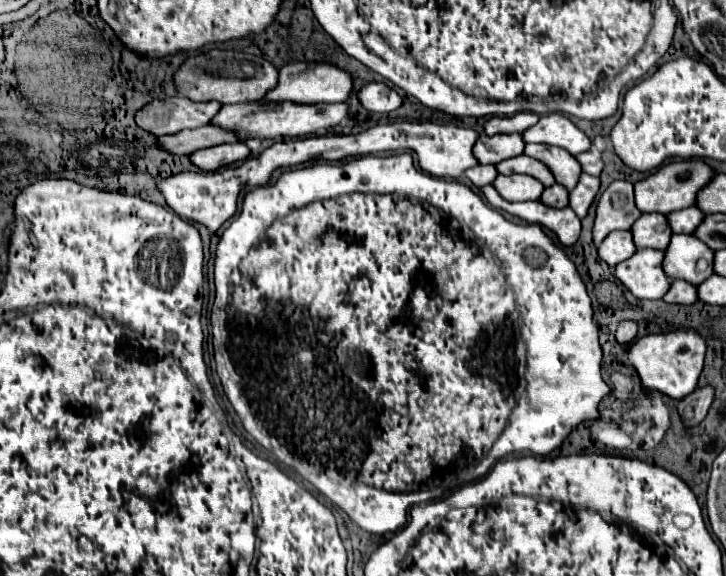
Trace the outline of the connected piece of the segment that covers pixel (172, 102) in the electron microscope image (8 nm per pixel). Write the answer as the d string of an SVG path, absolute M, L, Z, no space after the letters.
M186 96L154 100L136 114L136 124L152 134L176 134L184 128L200 128L210 124L222 108L220 102L194 102Z

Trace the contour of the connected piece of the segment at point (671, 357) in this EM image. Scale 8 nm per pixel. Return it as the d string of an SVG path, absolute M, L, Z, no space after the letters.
M676 328L672 332L648 334L636 340L634 346L628 350L628 358L636 368L644 390L658 390L680 400L680 398L686 398L690 392L694 392L698 384L698 376L704 366L706 348L708 348L706 338L702 338L698 330Z

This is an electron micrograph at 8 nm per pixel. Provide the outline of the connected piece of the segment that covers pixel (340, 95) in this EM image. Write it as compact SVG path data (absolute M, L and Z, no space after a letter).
M292 62L280 68L280 80L274 90L266 94L264 100L292 100L300 104L318 104L318 102L346 102L352 92L352 74L348 70L330 66L330 64L316 64L316 62Z

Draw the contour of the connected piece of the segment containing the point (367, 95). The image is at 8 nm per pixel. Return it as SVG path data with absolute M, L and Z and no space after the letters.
M370 82L358 94L362 106L370 112L392 112L402 106L402 96L384 82Z

